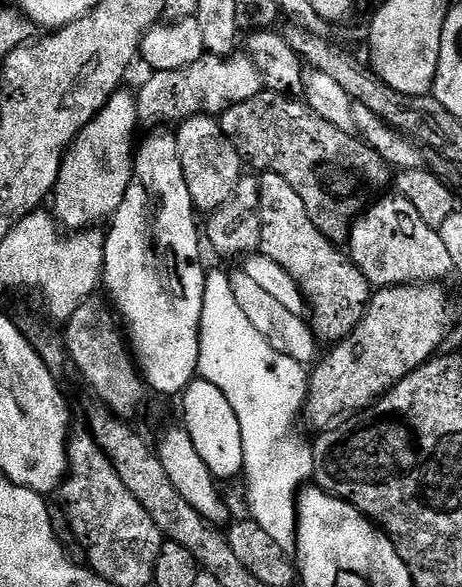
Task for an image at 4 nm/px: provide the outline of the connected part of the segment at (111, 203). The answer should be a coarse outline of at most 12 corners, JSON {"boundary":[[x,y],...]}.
{"boundary":[[119,88],[62,159],[59,227],[113,218],[133,178],[137,97]]}

